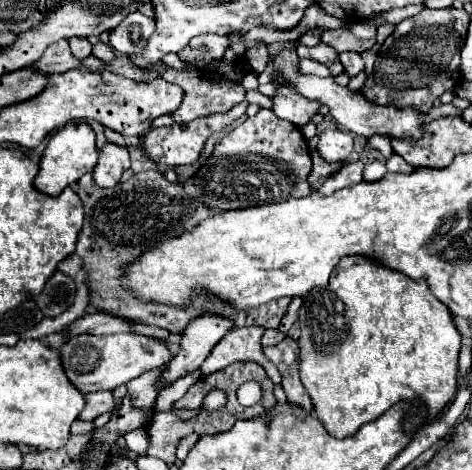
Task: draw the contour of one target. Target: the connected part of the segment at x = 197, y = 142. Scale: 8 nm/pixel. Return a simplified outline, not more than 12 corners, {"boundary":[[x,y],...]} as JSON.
{"boundary":[[230,114],[156,128],[144,148],[166,166],[192,164],[214,132],[246,114]]}

